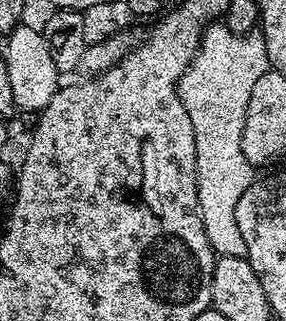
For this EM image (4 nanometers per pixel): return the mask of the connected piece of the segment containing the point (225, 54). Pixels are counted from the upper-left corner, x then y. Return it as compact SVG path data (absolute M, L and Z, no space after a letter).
M210 24L201 35L201 51L197 53L187 72L183 72L181 83L177 85L183 108L187 108L187 116L191 116L191 128L195 128L197 191L203 228L207 232L207 240L211 240L214 255L222 258L244 258L247 252L247 244L243 244L243 236L239 236L239 224L235 224L235 208L239 204L239 196L243 196L243 192L247 192L247 188L255 180L255 168L247 160L247 156L243 156L243 124L247 116L247 100L251 100L251 88L255 88L259 76L270 69L265 42L260 33L240 36L230 32L224 24Z

